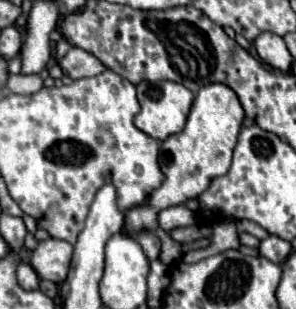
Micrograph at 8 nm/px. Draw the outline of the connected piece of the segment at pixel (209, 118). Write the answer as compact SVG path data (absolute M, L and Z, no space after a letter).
M212 83L198 91L186 127L180 133L170 135L166 141L160 143L160 171L164 175L164 183L156 191L152 191L150 195L152 207L136 207L126 211L126 231L140 231L140 229L152 231L161 241L160 259L166 265L174 265L176 261L181 260L182 253L190 249L206 247L210 239L200 239L190 245L180 245L158 227L156 213L172 205L184 205L188 199L202 195L210 187L212 179L228 173L232 161L232 149L236 145L242 119L244 119L244 109L240 105L238 95L222 83Z

